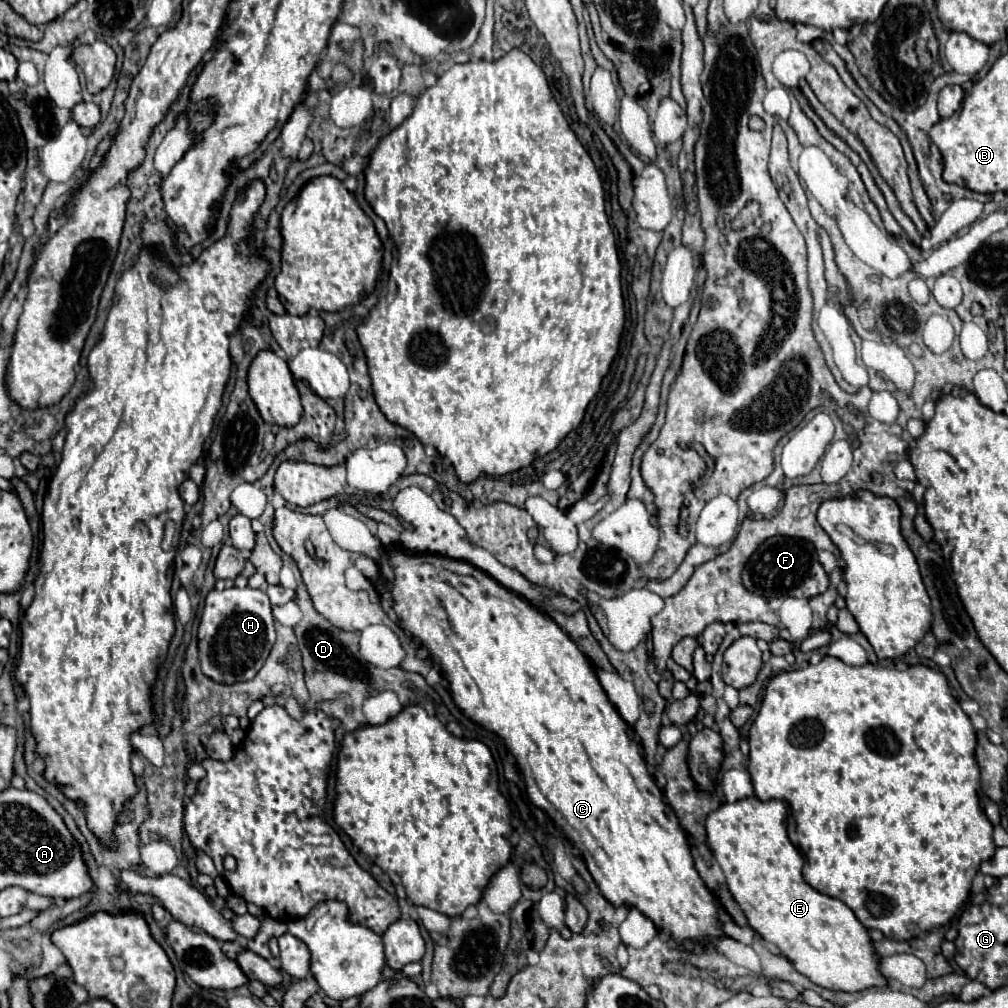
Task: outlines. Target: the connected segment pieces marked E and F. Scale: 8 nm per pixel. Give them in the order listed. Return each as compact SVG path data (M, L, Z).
M748 797L736 803L724 803L720 809L712 811L706 819L708 847L720 865L728 889L744 911L748 925L770 945L776 945L780 955L792 961L794 969L808 977L812 983L830 991L862 991L868 987L884 987L888 979L880 971L880 955L876 953L870 931L864 927L854 911L840 899L824 895L810 887L802 877L804 859L800 851L790 843L786 833L786 805L782 801L760 801Z
M770 537L748 559L742 571L742 583L748 591L762 597L812 599L828 589L828 575L824 573L816 549L810 541L794 539L794 537Z

